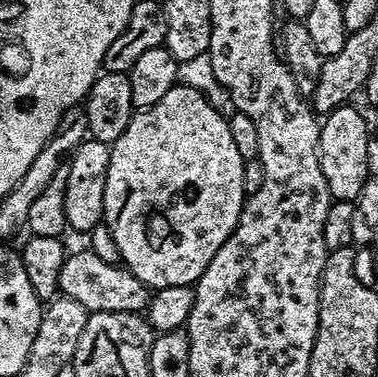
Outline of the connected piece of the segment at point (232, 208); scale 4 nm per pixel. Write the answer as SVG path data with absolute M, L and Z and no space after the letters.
M179 82L171 90L167 90L167 94L163 94L163 98L159 98L159 102L155 102L155 106L134 111L127 130L123 130L123 134L119 134L117 141L110 147L109 153L111 162L107 166L107 186L103 194L105 203L103 222L111 230L115 242L119 246L121 264L128 268L131 274L135 274L135 278L139 278L139 282L143 282L151 290L183 286L184 284L196 285L203 270L207 270L211 258L215 258L219 246L223 246L223 242L227 242L229 235L237 229L239 214L247 199L243 190L245 160L239 154L239 149L235 147L235 142L231 138L228 119L221 116L219 110L215 110L215 106L211 106L211 102L207 102L207 98L203 98L203 94L199 94L199 90L191 90L186 84Z

